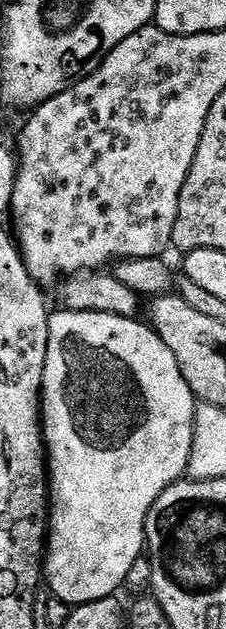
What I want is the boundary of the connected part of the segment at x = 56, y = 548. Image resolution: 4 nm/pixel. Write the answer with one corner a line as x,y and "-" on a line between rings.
63,309
59,313
52,312
49,320
51,322
51,330
49,331
49,343
47,344
47,354
45,355
45,371
43,372
43,391
41,394
41,424
43,427
43,443
45,446
45,456
47,458
47,468
49,470
49,536
45,542
45,585
49,590
50,596
61,599
66,605
78,607
88,605
94,601
100,601
106,597
115,597
118,589
124,588
129,570
133,568
133,563
137,563
145,553
145,523
149,511
153,507
153,503
157,503
157,499
161,495
161,491
165,491
174,481
180,480
187,472
187,464
189,463
189,455
193,451
193,431
195,430
195,406
197,398
192,393
189,383
185,383
185,375
181,375
181,367
177,363
177,359
173,359
173,351
169,351
169,347
165,347
158,335
150,324
144,323
142,320
134,317
118,317
117,315
105,315
104,313
90,313
89,311
73,311
72,309

